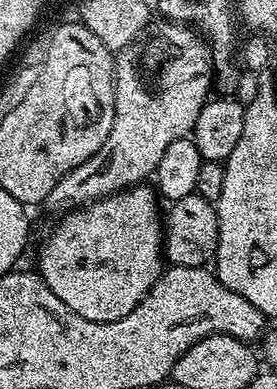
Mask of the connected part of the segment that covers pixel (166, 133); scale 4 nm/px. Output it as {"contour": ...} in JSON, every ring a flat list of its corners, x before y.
{"contour":[[169,20,151,21,140,37,117,51,114,59,114,119,108,140,48,192,45,209,69,212,145,183,168,144,193,135,196,116,211,94,212,51,202,35]]}

